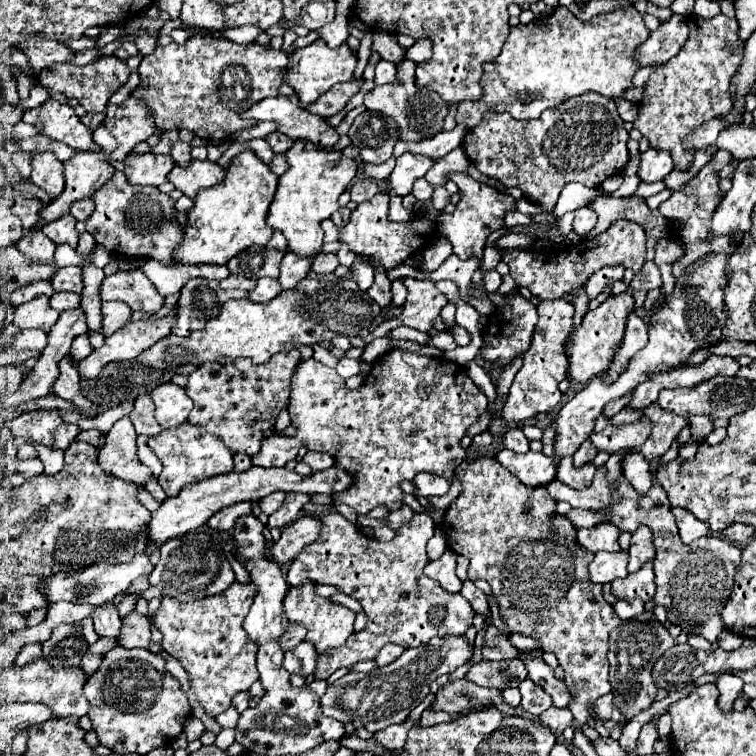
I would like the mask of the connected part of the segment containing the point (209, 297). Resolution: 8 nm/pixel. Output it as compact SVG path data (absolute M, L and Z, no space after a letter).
M191 278L179 294L171 334L187 336L195 330L203 330L211 318L221 314L221 306L229 298L245 298L245 290L223 290L217 280Z

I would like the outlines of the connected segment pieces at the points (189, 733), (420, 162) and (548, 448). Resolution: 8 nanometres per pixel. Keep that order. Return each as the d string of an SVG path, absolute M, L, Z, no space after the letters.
M191 717L187 719L183 733L185 732L187 741L192 742L199 739L204 731L205 727L203 723L199 719Z
M401 154L397 158L397 166L393 174L387 178L391 188L395 190L397 196L407 196L411 192L411 186L417 178L423 178L425 172L433 166L431 158L427 156L415 156L415 154Z
M545 428L545 432L543 432L543 454L551 456L555 464L559 462L557 456L553 456L553 428Z

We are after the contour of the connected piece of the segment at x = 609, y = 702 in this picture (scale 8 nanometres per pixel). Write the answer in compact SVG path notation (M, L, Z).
M611 694L601 696L601 698L595 702L595 714L597 714L601 720L619 720L619 712L617 712L617 708L613 708L613 696L611 696Z

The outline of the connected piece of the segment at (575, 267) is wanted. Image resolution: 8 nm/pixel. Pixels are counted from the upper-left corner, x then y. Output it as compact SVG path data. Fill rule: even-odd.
M615 220L603 234L583 238L579 244L559 246L559 250L553 246L541 252L503 250L503 262L509 266L511 278L517 286L529 288L529 292L541 300L555 300L563 298L571 290L581 288L593 272L605 266L623 266L639 274L645 262L645 240L645 230L639 224L633 224L629 220Z

